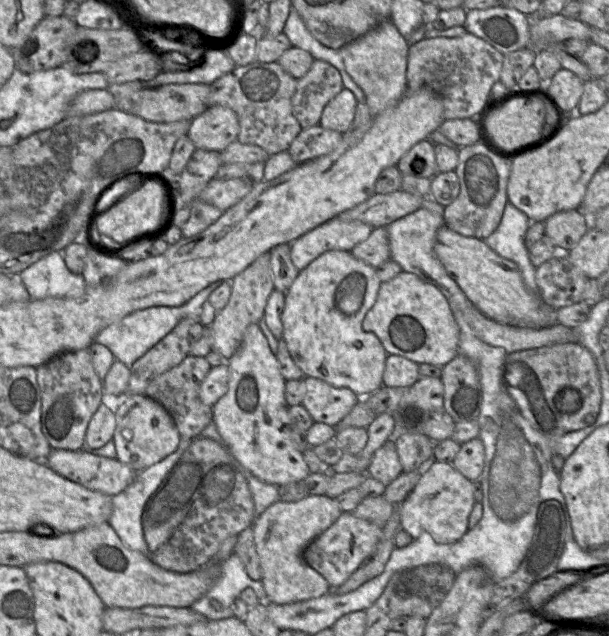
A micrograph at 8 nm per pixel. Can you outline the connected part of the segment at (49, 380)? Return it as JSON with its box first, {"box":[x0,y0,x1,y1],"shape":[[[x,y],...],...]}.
{"box":[35,349,104,449],"shape":[[[88,349],[62,353],[35,368],[41,393],[41,428],[52,449],[85,447],[88,423],[103,401],[104,388],[92,365]]]}

